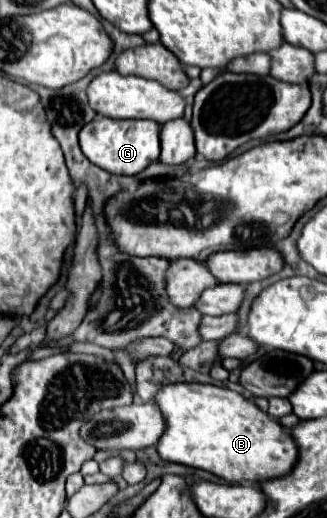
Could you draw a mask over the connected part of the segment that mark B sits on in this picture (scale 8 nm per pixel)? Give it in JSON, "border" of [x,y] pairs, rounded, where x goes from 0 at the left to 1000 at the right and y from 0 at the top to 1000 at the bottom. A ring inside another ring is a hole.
{"border":[[[532,739],[495,747],[471,778],[508,809],[508,832],[477,859],[502,890],[642,909],[697,932],[783,936],[869,921],[905,898],[911,863],[887,832],[722,755],[618,739]]]}

